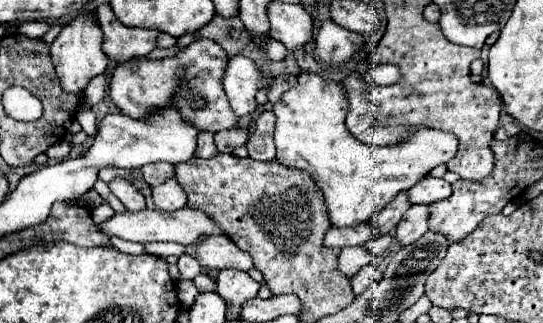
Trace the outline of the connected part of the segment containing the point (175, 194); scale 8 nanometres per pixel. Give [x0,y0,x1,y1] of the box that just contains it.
[152,178,186,212]

